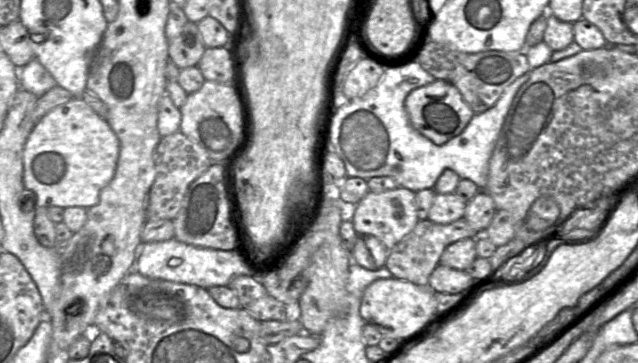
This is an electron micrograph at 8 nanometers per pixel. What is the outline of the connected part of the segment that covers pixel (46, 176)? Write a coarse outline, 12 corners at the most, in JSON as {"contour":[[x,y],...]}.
{"contour":[[81,97],[23,151],[36,207],[90,208],[120,142]]}

